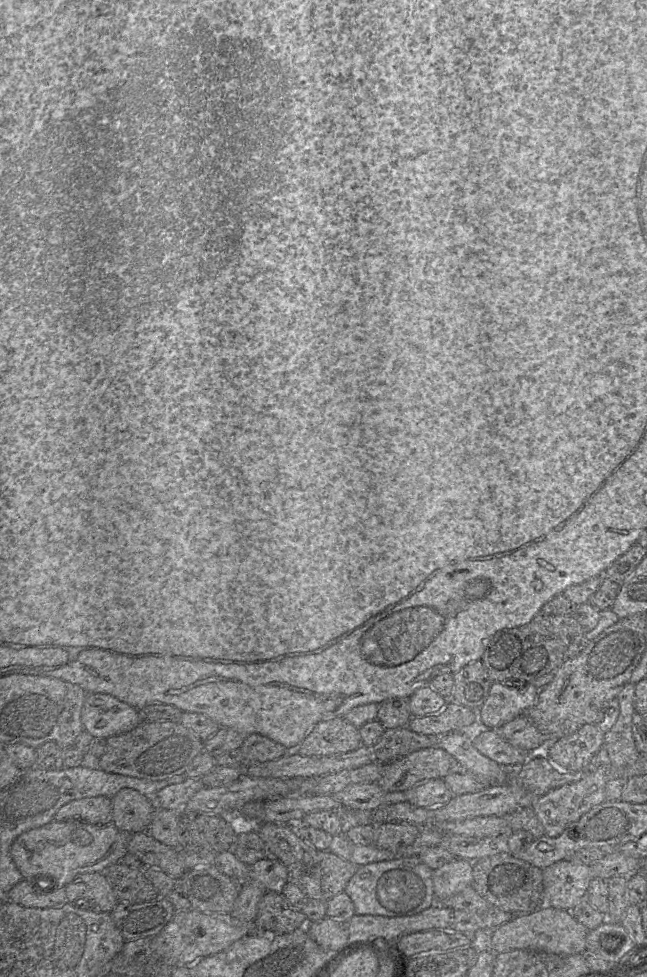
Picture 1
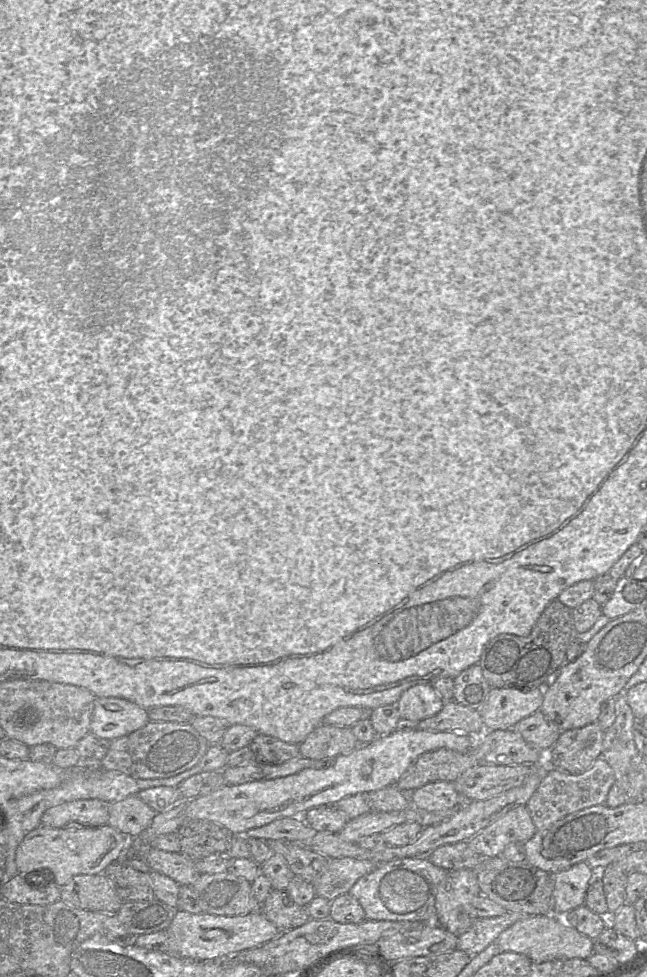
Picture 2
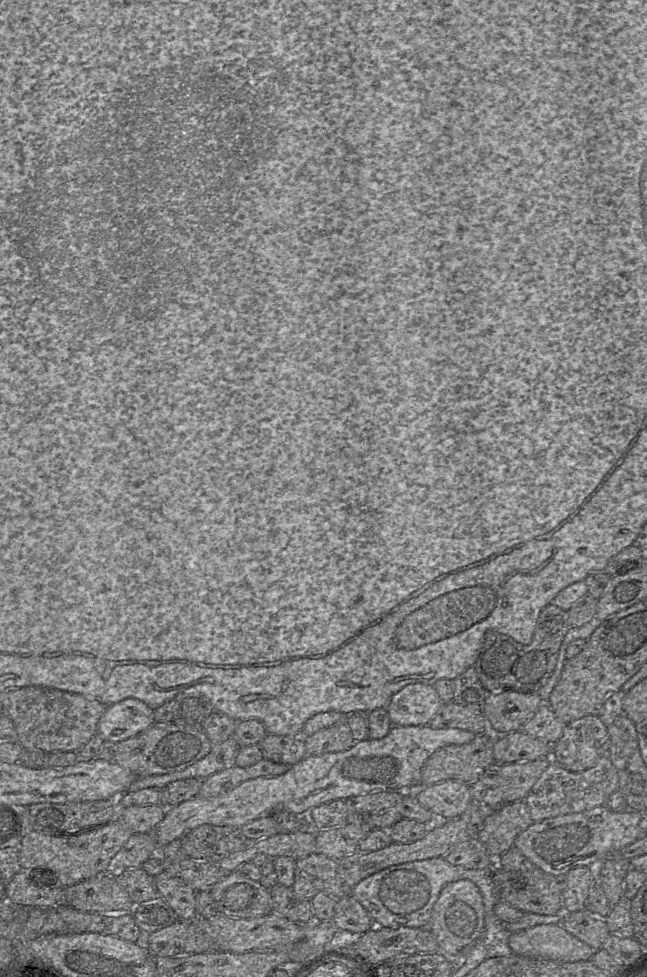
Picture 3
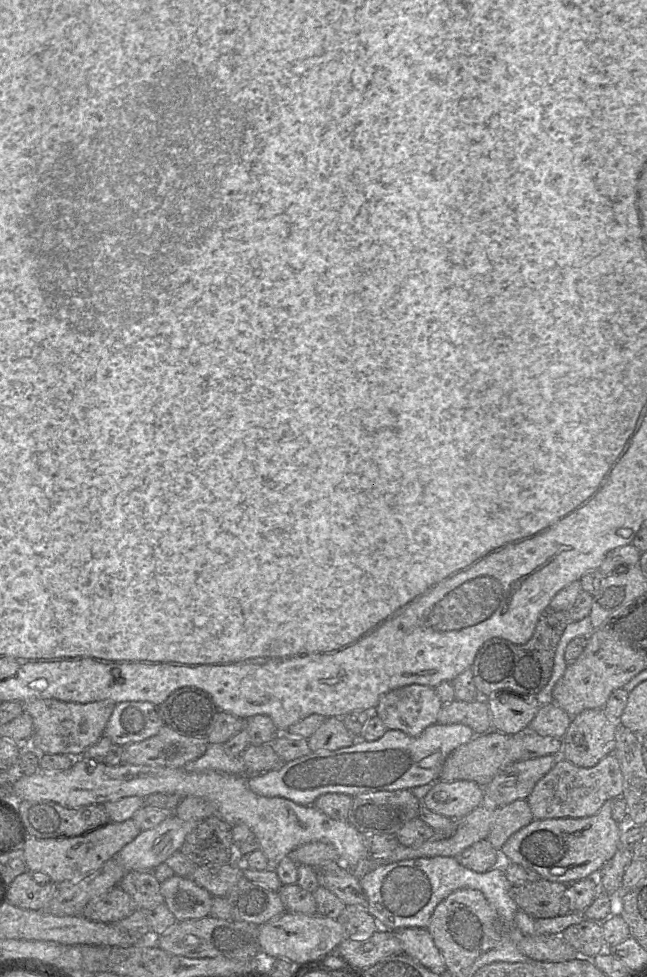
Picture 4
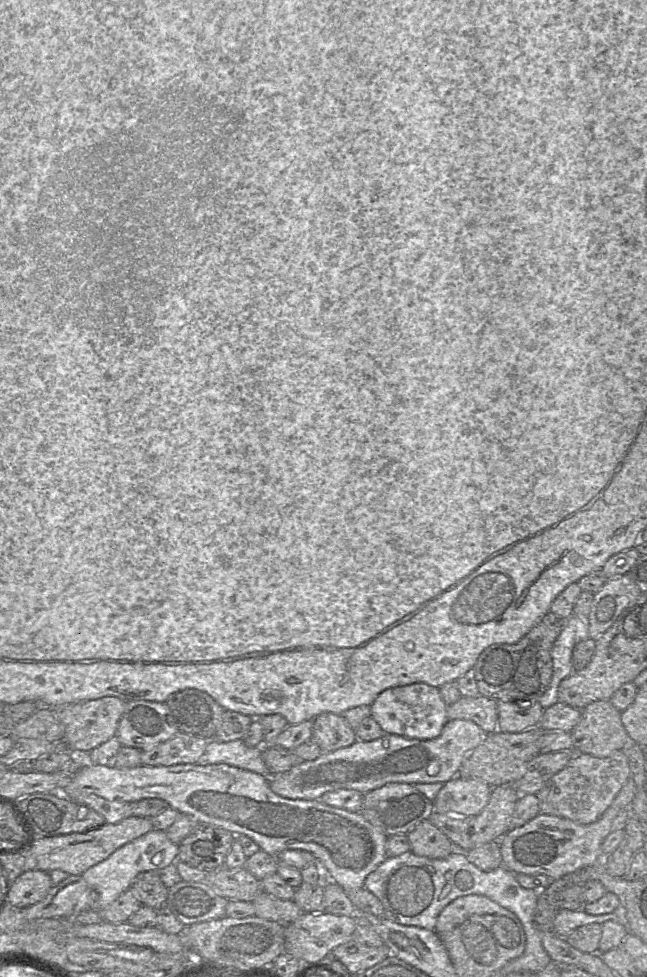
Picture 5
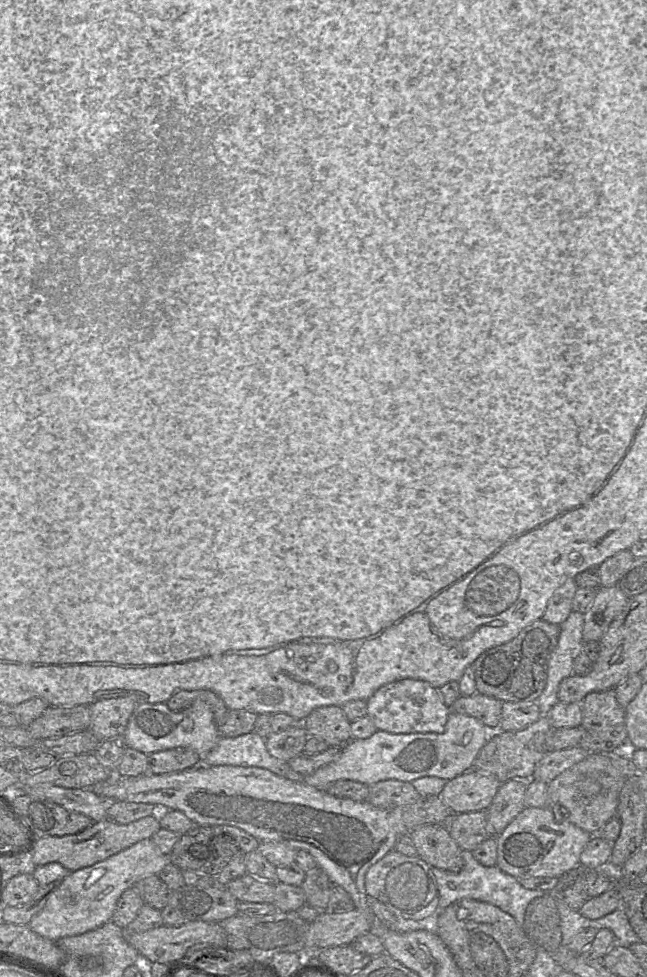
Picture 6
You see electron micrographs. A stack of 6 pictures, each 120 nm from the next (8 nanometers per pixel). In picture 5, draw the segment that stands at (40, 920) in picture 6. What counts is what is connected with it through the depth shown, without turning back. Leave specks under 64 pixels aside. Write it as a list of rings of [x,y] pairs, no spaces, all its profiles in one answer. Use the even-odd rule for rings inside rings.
[[[156,829],[118,848],[107,859],[90,867],[82,874],[84,880],[97,892],[97,909],[89,910],[103,910],[130,889],[139,874],[158,871],[175,863],[178,852],[179,845],[171,842],[165,831]]]

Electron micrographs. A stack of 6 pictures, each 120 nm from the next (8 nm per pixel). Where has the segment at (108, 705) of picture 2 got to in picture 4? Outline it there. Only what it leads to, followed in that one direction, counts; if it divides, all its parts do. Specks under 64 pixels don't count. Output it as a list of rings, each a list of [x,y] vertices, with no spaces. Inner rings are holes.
[[[149,701],[117,703],[108,720],[104,735],[120,746],[146,740],[164,725],[158,705]]]

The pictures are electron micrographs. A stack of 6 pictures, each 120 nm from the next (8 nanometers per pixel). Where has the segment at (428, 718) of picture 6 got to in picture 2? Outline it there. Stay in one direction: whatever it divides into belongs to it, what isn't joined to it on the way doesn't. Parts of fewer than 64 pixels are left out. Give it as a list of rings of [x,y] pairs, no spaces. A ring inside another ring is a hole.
[[[429,683],[418,684],[406,689],[396,705],[402,725],[416,725],[418,722],[436,715],[445,701]]]

